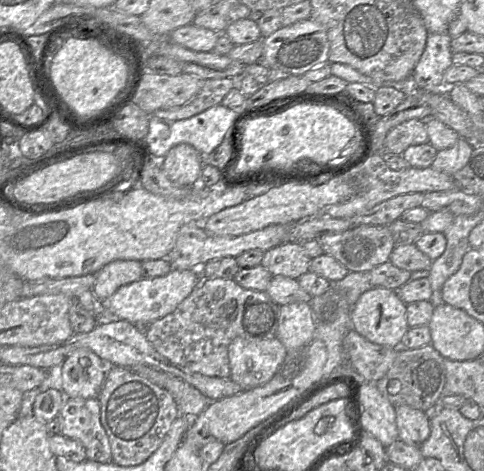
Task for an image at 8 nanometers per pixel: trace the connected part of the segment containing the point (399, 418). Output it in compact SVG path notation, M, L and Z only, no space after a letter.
M409 406L395 407L398 440L420 446L430 435L429 414Z

